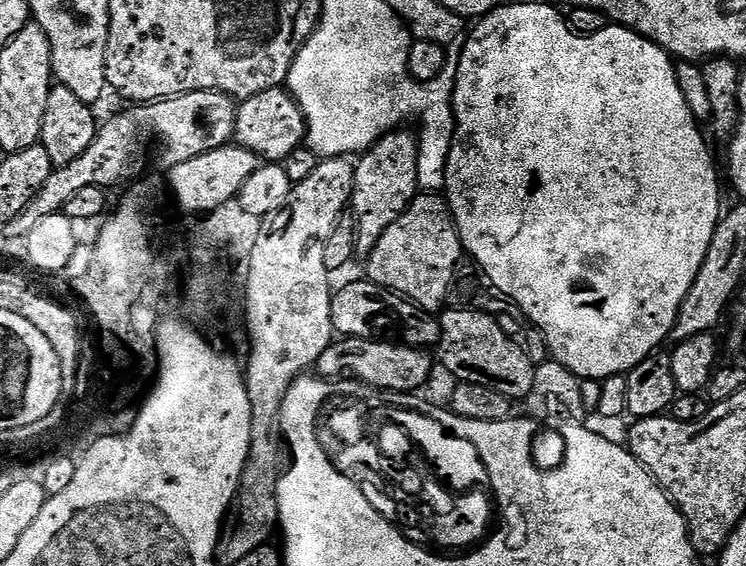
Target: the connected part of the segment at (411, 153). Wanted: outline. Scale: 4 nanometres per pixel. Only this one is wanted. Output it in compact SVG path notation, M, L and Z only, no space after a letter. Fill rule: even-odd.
M408 130L388 132L367 152L359 157L356 164L356 177L350 205L351 215L357 228L355 255L361 258L371 256L378 238L386 234L386 230L416 199L421 191L418 182L418 150L417 137Z

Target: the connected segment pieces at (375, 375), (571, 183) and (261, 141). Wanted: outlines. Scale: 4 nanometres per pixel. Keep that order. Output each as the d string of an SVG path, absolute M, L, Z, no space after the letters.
M350 336L347 338L340 338L333 342L329 348L324 351L322 354L322 358L318 358L318 362L314 366L315 371L319 373L321 377L324 378L333 378L332 376L348 376L347 378L351 378L352 380L360 380L367 386L369 389L372 390L383 390L386 392L410 392L413 394L419 393L418 390L420 387L423 386L424 383L427 382L428 379L432 376L432 360L434 364L434 356L431 351L427 348L415 348L414 346L410 346L409 344L402 344L399 342L393 342L391 339L388 338L377 338L375 340L363 340L362 338L358 338L357 336Z
M505 2L505 3L504 3L504 5L503 5L503 6L501 6L501 7L500 7L500 8L495 8L495 10L494 10L494 11L493 11L493 12L488 12L488 13L487 13L487 14L486 14L486 15L484 15L484 16L482 16L482 17L479 17L479 19L477 19L477 20L476 20L476 21L475 21L475 24L476 24L476 29L474 29L474 30L473 30L473 32L472 32L472 29L471 29L471 31L469 31L469 32L468 32L468 33L467 33L467 36L466 36L466 39L465 39L465 40L464 40L464 41L463 41L463 44L464 44L464 43L465 43L465 44L464 44L464 49L462 49L462 50L461 50L461 52L460 52L460 61L458 61L458 62L457 62L457 64L456 64L456 69L454 69L454 75L455 75L455 78L456 78L456 85L455 85L455 86L454 86L454 90L453 90L453 91L452 91L452 112L453 112L453 113L454 113L454 115L455 115L455 116L456 116L456 133L455 133L455 134L454 134L454 142L453 142L453 143L452 143L452 149L451 149L451 150L450 150L450 162L449 162L449 163L448 163L448 165L447 165L447 166L446 166L446 182L445 182L445 183L444 183L444 192L445 192L445 193L446 193L446 199L447 199L447 202L448 202L448 208L449 208L449 209L450 209L450 210L451 210L451 211L452 211L452 220L453 220L453 221L454 221L454 222L455 222L455 224L456 224L456 231L457 231L457 232L459 232L459 233L460 233L460 243L461 243L461 245L462 245L462 248L463 248L463 251L464 251L464 252L465 252L465 253L467 253L467 255L468 255L468 252L469 252L469 254L470 254L470 255L472 255L472 256L473 256L473 258L474 258L474 259L476 259L476 264L477 264L477 266L478 266L478 267L480 267L480 268L481 268L481 270L482 270L482 271L484 271L484 272L485 272L485 274L486 274L486 275L488 275L488 280L489 280L489 282L490 282L490 283L492 283L492 284L493 284L493 286L494 286L494 287L496 287L496 288L497 288L497 290L498 290L498 291L500 291L500 292L501 292L501 294L502 294L502 295L504 295L504 296L509 296L509 298L510 298L510 299L512 299L512 300L513 300L513 302L514 302L514 303L516 303L516 304L517 304L517 306L518 306L518 307L520 307L520 308L521 308L521 310L522 310L522 311L524 311L524 312L525 312L525 314L526 314L526 315L528 315L528 320L529 320L529 321L528 321L528 322L527 322L527 323L528 323L528 324L529 324L529 325L531 325L531 327L534 327L534 328L537 328L537 329L538 329L538 330L542 330L542 334L543 334L543 335L544 335L544 337L545 337L545 338L546 338L546 342L547 342L547 343L548 343L548 351L549 351L549 353L551 353L551 355L552 355L552 356L553 356L553 357L554 357L554 359L555 359L555 360L557 360L557 362L558 362L558 363L560 363L560 364L561 364L561 365L562 365L562 366L566 366L566 367L567 367L567 368L569 368L569 369L570 369L570 371L572 371L572 372L573 372L573 374L574 374L574 375L576 375L576 376L578 376L578 377L580 377L580 379L581 379L581 380L598 380L598 381L602 381L602 380L605 380L605 379L606 379L606 378L610 378L610 377L611 377L611 376L622 376L622 375L625 375L625 374L627 374L627 373L628 373L628 372L629 372L629 371L630 371L630 370L631 370L631 369L632 369L632 368L633 368L633 367L634 367L634 366L638 366L638 362L642 362L642 361L643 361L643 360L644 360L644 359L646 359L646 358L647 358L647 356L650 356L650 355L652 355L652 353L653 353L653 352L655 352L655 351L657 351L657 349L659 349L659 348L660 348L660 347L661 347L661 345L663 345L663 344L660 344L660 343L662 343L662 342L663 342L663 340L665 340L665 341L667 341L667 340L668 340L668 339L669 339L669 337L671 337L671 334L672 334L672 327L673 327L673 326L675 326L675 325L676 325L676 319L677 319L677 318L678 318L678 314L679 314L679 313L680 313L680 307L681 307L681 306L682 306L682 302L683 302L683 301L684 301L684 299L685 299L685 298L686 298L686 294L687 294L687 293L688 293L688 291L689 291L689 290L690 290L690 286L694 286L694 278L698 278L698 270L699 270L699 269L700 269L700 267L701 267L701 266L702 266L702 262L703 262L703 261L704 261L704 259L705 259L705 258L706 258L706 250L710 250L710 238L714 238L714 230L715 230L715 229L716 229L716 227L717 227L717 226L718 226L718 222L719 222L719 221L720 221L720 218L721 218L721 215L722 215L722 207L721 207L721 208L720 208L720 180L721 180L721 184L722 184L722 176L721 176L721 173L720 173L720 176L719 176L719 174L718 174L718 173L716 173L716 164L715 164L715 162L714 162L714 161L712 161L712 152L711 152L711 150L710 150L710 149L708 149L708 144L707 144L707 142L706 142L706 141L704 141L704 136L703 136L703 134L702 134L702 133L700 133L700 128L701 128L701 125L700 125L700 124L699 124L699 123L698 123L698 122L697 122L697 121L696 121L696 119L695 119L695 118L694 118L694 114L690 114L690 106L686 106L686 98L682 98L682 90L681 90L681 89L680 89L680 88L679 88L679 86L678 86L678 78L677 78L677 77L676 77L676 64L675 64L675 63L674 63L674 60L673 60L673 57L671 57L671 56L669 56L669 55L668 55L668 53L667 53L667 52L665 52L665 51L664 51L664 49L662 49L662 48L660 48L660 47L658 47L658 46L657 46L657 44L656 44L656 43L654 43L654 42L653 42L653 41L652 41L652 40L647 40L647 38L646 38L646 37L645 37L645 36L639 36L639 35L638 35L638 34L637 34L637 32L632 32L632 31L631 31L631 30L629 30L629 29L628 29L628 28L625 28L625 27L623 27L623 26L609 26L609 27L607 27L607 28L603 28L603 29L602 29L602 30L598 30L598 34L590 34L590 35L589 35L589 36L580 36L580 35L579 35L579 34L578 34L578 33L577 33L577 32L574 32L574 31L572 31L572 29L571 29L571 28L569 28L569 27L568 27L568 22L567 22L567 19L565 19L565 17L564 17L564 16L563 16L563 15L562 15L562 12L559 12L559 10L558 10L558 9L556 9L556 8L551 8L551 6L550 6L550 5L548 5L548 4L512 4L512 2Z
M281 86L270 90L262 90L262 94L254 94L249 100L245 100L239 105L236 113L234 140L239 147L250 150L253 154L259 156L261 161L283 162L292 151L305 143L307 131L308 123L304 121L303 110L287 87Z

